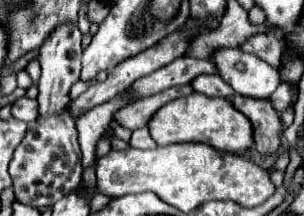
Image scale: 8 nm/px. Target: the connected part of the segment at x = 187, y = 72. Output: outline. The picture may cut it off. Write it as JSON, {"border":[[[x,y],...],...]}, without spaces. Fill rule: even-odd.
{"border":[[[183,56],[183,58],[173,60],[171,64],[155,70],[149,76],[139,78],[131,88],[139,96],[149,96],[149,94],[157,94],[161,90],[167,90],[171,86],[191,84],[201,74],[217,74],[215,64],[211,60],[197,60],[191,56]]]}

